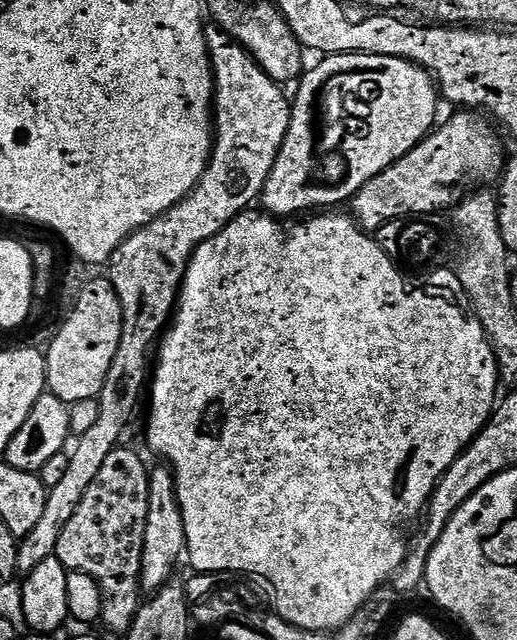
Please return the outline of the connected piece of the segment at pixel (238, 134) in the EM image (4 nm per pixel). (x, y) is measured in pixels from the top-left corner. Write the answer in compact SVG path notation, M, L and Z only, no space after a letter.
M206 26L205 41L209 50L209 64L213 67L213 153L209 157L203 177L191 194L179 201L179 205L171 208L166 215L152 219L146 227L127 236L119 245L119 249L115 249L115 253L109 258L107 278L115 289L119 305L123 309L123 333L119 337L119 349L115 349L115 361L111 361L111 369L107 369L107 381L103 381L103 389L99 396L99 417L95 420L95 426L89 432L80 435L72 444L67 474L60 479L59 485L49 488L43 518L35 524L35 529L31 529L31 533L27 533L27 537L20 539L17 544L18 572L28 573L47 558L56 556L59 537L63 534L67 521L71 521L75 509L79 509L79 501L83 501L83 493L87 493L91 481L95 481L103 461L107 461L107 457L111 457L111 453L118 450L120 443L117 442L120 441L137 402L140 399L142 402L143 392L151 375L151 348L160 340L174 312L175 302L181 290L181 279L195 249L203 245L203 241L218 235L234 217L252 208L260 200L261 191L271 176L272 166L275 165L275 159L283 147L284 138L287 137L292 109L290 96L285 96L286 88L267 77L267 73L253 60L253 56L224 27Z

